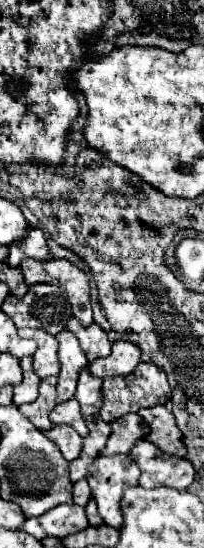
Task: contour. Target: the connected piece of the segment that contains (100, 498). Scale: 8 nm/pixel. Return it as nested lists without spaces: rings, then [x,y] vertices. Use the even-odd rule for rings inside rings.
[[[129,454],[97,456],[87,468],[87,482],[99,506],[99,514],[107,526],[121,528],[121,496],[129,486],[137,486],[139,468],[131,462]]]

